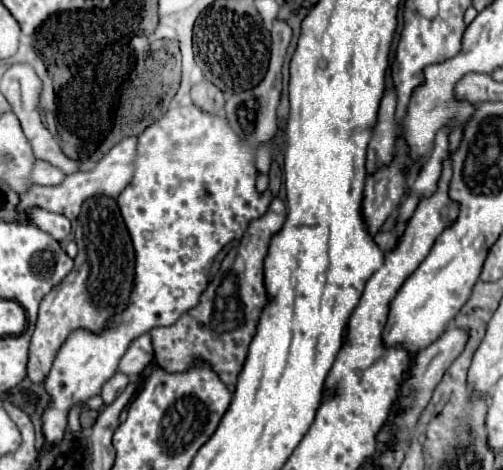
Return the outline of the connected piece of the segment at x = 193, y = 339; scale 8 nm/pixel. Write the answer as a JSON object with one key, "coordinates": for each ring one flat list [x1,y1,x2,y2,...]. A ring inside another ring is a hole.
{"coordinates":[[276,196,268,212,248,224,238,248,222,260,220,270,202,294,200,304,184,312,176,324,166,328,160,326,150,332,156,362,164,370,184,372,200,358,212,366,230,390,236,386,240,362,244,362,244,354,248,354,248,342,252,342,252,334,256,334,256,318,260,318,260,310,264,308,264,254,268,252,268,238,280,230,284,218,286,204]]}

